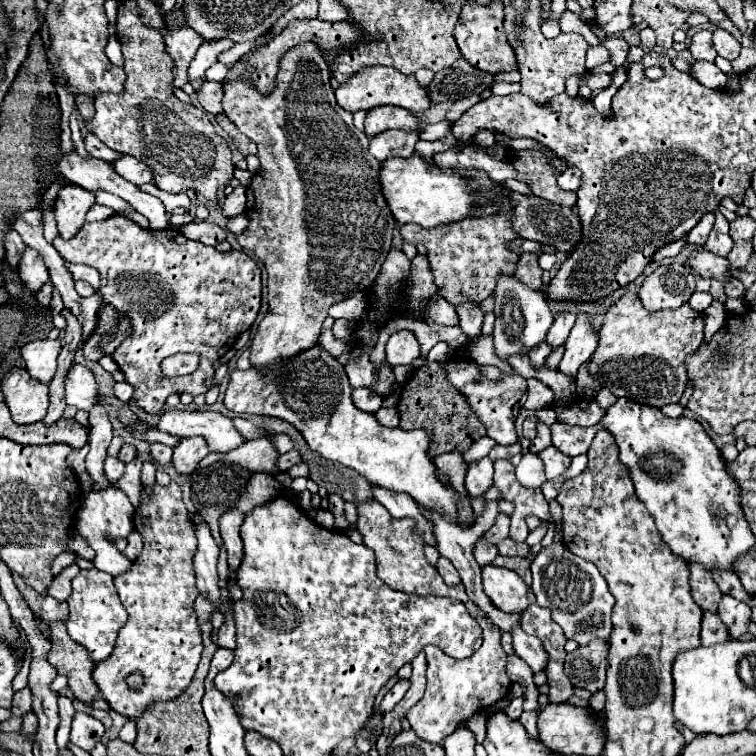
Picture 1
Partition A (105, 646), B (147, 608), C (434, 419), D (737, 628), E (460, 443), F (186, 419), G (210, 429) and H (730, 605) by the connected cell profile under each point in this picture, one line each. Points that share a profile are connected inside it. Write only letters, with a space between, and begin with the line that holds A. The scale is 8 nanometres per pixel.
A
B
C E
D H
F G

